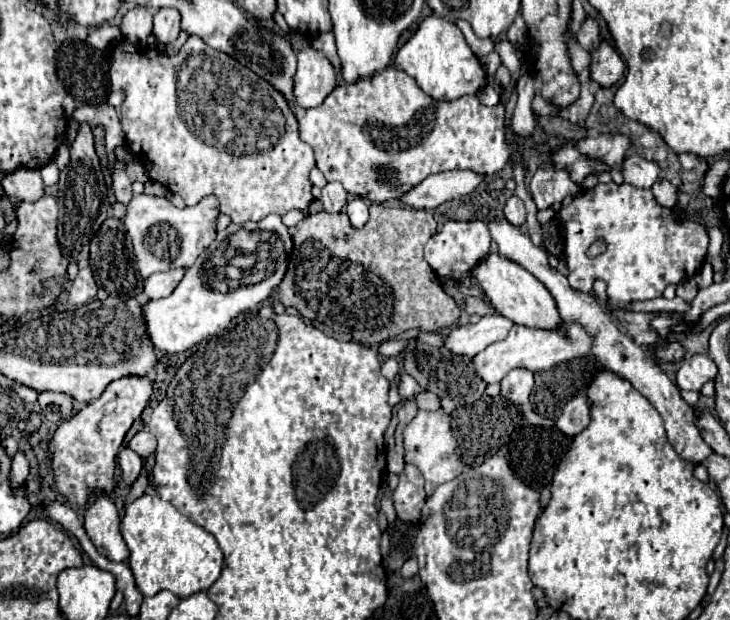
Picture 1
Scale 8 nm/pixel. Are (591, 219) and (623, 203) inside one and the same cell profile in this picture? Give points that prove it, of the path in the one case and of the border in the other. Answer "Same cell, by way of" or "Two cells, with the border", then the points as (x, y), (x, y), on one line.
Same cell, by way of (610, 214)

